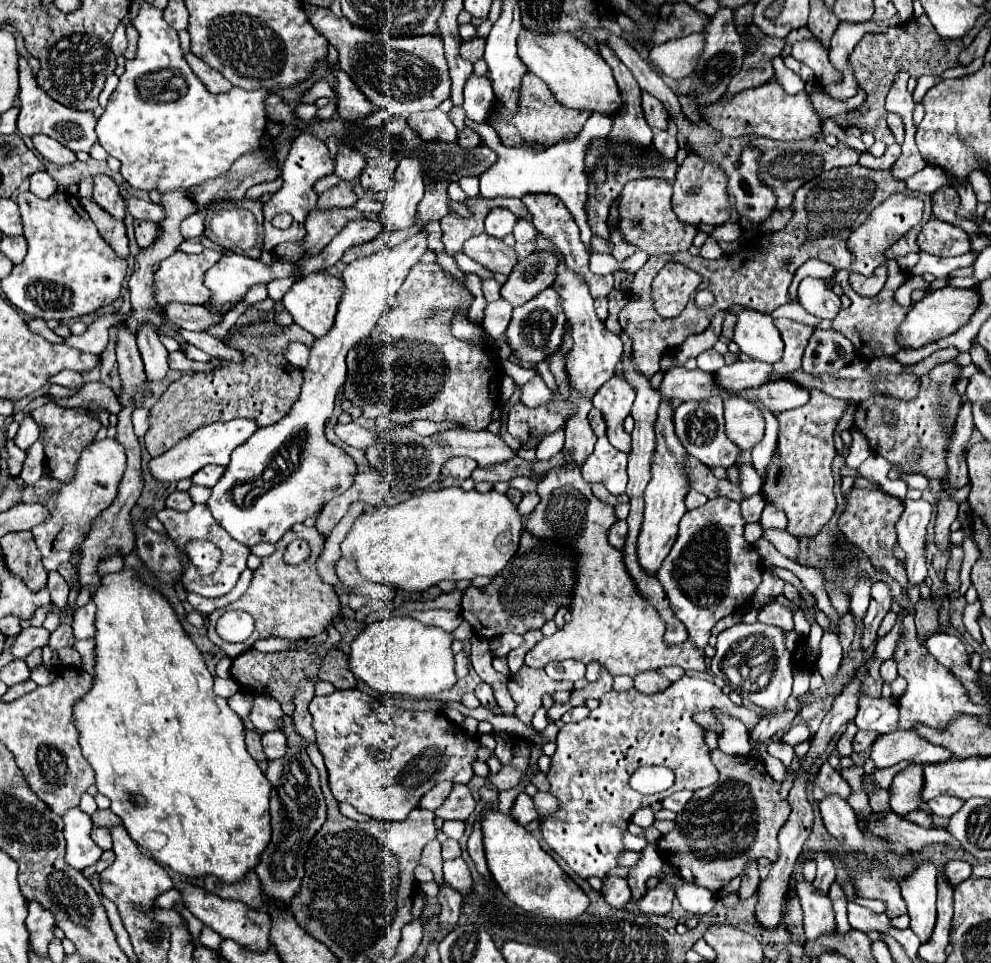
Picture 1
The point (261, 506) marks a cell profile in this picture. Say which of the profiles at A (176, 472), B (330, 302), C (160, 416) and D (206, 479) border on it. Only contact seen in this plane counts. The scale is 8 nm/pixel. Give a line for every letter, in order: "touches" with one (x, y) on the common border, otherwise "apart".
A: touches (240, 444)
B: touches (336, 311)
C: touches (293, 404)
D: touches (219, 478)

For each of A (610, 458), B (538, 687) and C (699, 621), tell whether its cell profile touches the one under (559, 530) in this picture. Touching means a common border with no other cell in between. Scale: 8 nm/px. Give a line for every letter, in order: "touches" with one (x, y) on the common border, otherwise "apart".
A: touches (584, 461)
B: touches (533, 667)
C: touches (695, 644)

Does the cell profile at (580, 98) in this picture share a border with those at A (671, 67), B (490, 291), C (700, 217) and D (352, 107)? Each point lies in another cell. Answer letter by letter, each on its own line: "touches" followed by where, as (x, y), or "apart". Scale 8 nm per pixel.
A: apart
B: apart
C: apart
D: apart

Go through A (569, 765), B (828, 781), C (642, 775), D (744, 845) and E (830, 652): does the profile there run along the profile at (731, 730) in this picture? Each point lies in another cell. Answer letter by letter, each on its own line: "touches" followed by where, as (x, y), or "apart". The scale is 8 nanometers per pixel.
A: touches (734, 718)
B: apart
C: apart
D: touches (731, 754)
E: apart

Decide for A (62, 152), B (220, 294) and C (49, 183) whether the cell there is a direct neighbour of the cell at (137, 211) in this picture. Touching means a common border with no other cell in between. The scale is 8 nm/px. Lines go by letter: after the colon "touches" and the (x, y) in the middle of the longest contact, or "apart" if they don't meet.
A: apart
B: apart
C: apart

